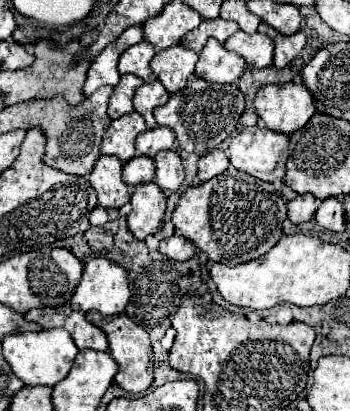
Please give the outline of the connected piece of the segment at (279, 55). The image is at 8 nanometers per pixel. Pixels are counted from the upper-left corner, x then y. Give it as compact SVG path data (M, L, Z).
M261 23L257 31L269 35L275 41L273 65L277 69L283 69L287 63L291 63L301 53L301 49L305 47L305 41L307 41L307 37L305 37L303 31L297 31L295 35L281 35L271 25L265 25L265 23Z

